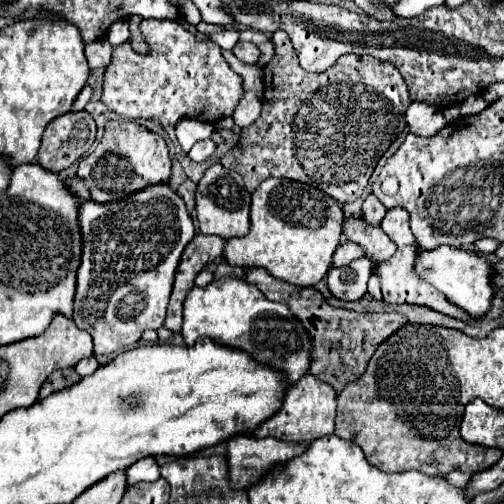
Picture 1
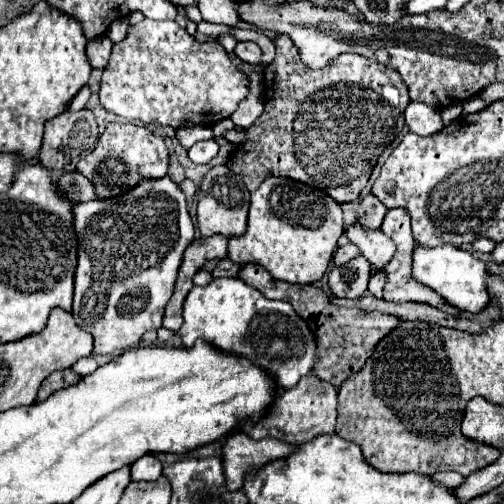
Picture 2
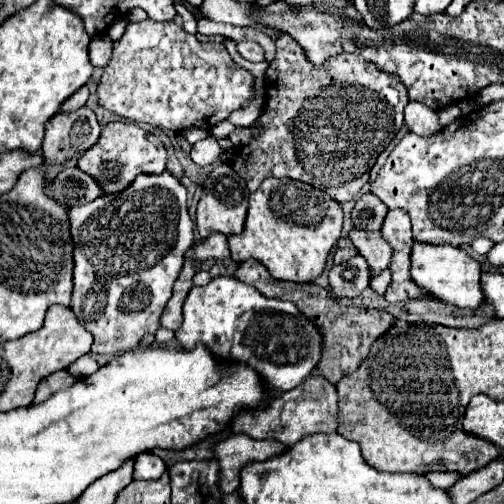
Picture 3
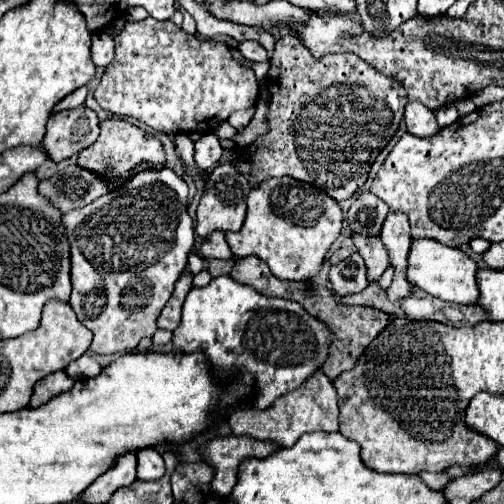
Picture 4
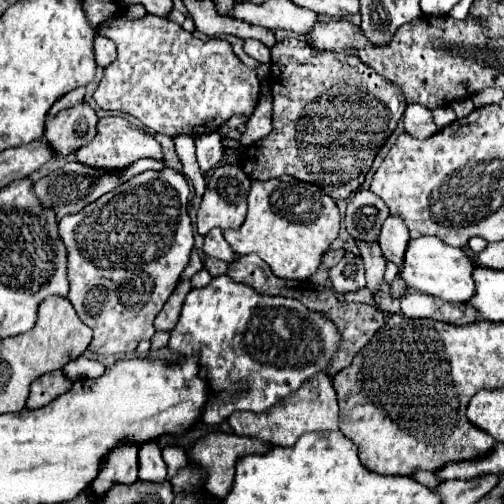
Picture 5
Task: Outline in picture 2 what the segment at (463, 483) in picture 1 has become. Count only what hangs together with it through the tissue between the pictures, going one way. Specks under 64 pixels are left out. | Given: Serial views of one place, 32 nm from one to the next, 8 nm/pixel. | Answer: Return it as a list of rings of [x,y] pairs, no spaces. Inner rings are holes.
[[[440,472],[440,474],[434,474],[432,476],[434,480],[438,480],[438,482],[442,482],[444,486],[450,486],[450,488],[454,488],[454,486],[460,486],[466,478],[462,476],[462,474],[458,474],[458,472]]]

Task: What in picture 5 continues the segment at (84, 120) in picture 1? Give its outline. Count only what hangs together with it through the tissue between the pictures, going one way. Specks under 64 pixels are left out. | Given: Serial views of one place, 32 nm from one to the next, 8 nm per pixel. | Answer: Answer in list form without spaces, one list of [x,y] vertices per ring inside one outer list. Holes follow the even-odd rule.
[[[78,104],[46,120],[44,140],[56,158],[68,156],[96,136],[96,124],[96,112],[88,104]]]

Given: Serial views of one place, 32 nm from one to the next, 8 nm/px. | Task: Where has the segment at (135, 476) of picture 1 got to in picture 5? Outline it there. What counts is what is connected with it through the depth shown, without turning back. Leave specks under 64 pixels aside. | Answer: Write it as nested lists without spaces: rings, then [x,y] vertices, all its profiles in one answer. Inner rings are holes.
[[[146,442],[138,450],[138,478],[146,482],[162,482],[166,478],[166,464],[156,442]]]

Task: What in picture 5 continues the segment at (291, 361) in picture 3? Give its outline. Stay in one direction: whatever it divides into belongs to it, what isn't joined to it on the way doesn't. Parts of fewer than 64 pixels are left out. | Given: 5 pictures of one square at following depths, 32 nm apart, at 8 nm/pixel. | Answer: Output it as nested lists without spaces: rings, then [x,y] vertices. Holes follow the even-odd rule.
[[[226,274],[212,278],[212,282],[204,288],[192,288],[188,292],[180,322],[170,334],[170,352],[180,356],[198,356],[202,376],[208,380],[208,384],[212,384],[212,396],[204,412],[206,424],[218,424],[236,410],[270,410],[276,402],[296,392],[308,378],[318,372],[326,372],[328,362],[332,360],[340,342],[336,326],[326,316],[310,312],[294,298],[258,294],[252,286],[234,282]]]

